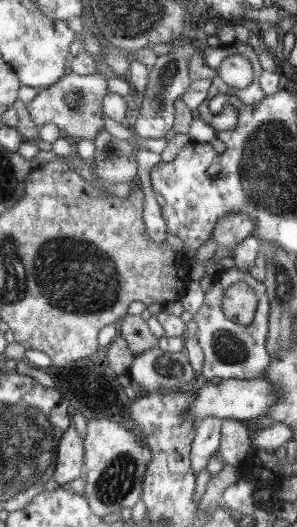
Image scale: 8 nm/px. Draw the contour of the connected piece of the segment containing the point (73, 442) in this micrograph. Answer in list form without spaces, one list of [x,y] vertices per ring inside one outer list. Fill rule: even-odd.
[[[74,426],[60,440],[60,452],[56,460],[55,480],[60,485],[67,485],[67,482],[73,482],[83,474],[83,440]]]

